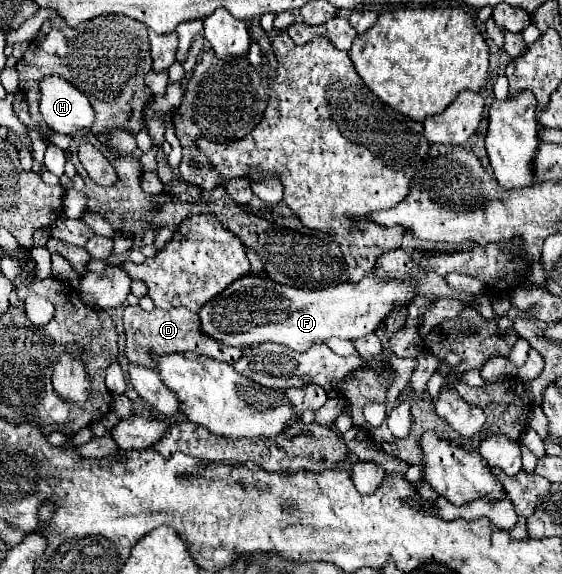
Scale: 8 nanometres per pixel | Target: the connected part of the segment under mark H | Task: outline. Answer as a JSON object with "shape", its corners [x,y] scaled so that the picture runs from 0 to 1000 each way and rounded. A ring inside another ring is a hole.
{"shape":[[[107,132],[71,139],[71,199],[103,233],[135,233],[135,226],[160,223],[167,213],[157,171]]]}

